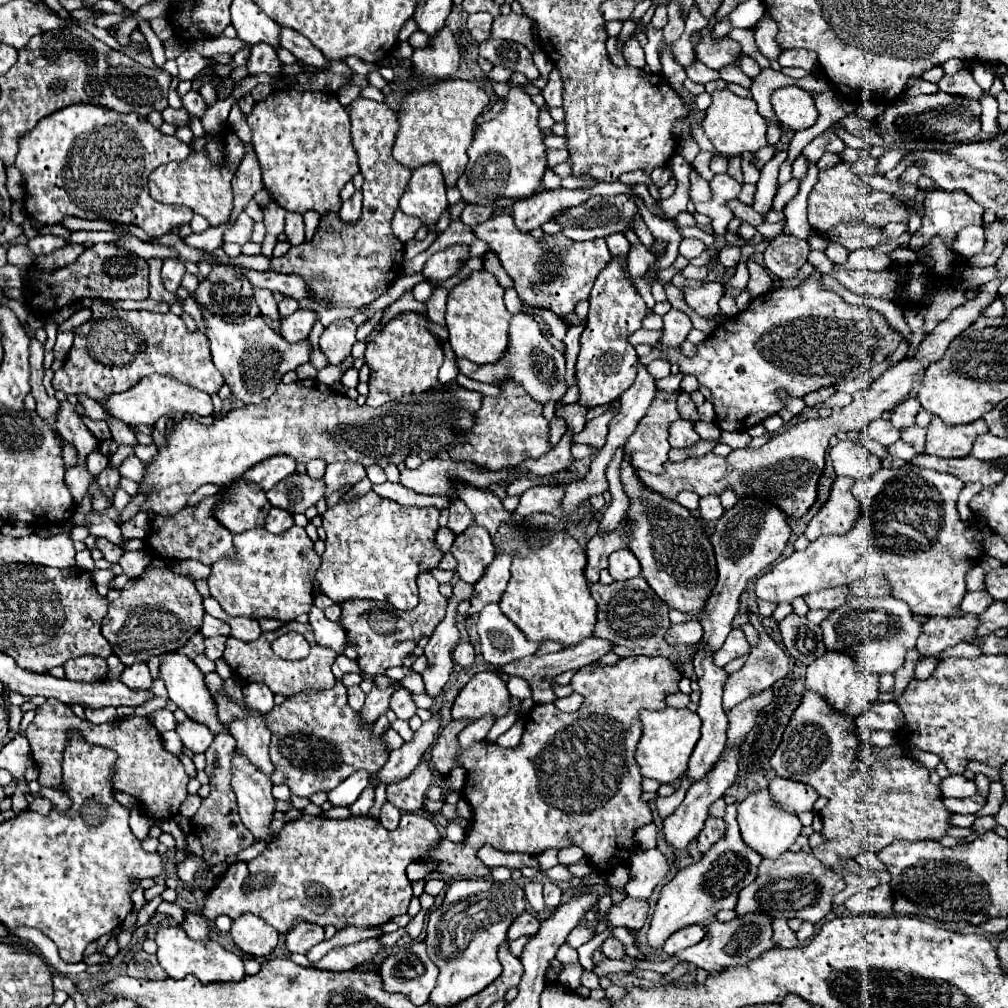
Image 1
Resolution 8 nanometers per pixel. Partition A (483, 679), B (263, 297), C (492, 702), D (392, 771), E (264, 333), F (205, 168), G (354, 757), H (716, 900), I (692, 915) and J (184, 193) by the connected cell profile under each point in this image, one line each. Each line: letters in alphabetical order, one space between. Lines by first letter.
A C
B
D
E
F J
G
H I

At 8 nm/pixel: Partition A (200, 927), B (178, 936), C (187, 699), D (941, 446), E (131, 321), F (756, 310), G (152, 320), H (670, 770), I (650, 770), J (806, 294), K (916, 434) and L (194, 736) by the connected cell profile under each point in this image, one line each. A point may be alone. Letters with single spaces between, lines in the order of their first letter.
A
B
C
D
E G
F J
H I
K
L

